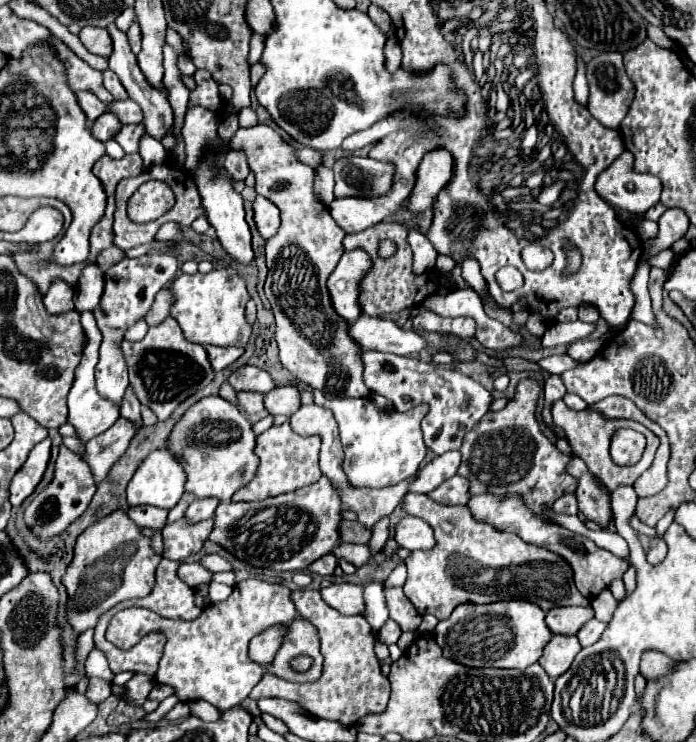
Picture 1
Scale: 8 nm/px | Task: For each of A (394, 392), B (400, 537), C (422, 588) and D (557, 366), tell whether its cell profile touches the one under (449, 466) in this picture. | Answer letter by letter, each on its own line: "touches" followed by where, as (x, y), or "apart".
A: touches (447, 451)
B: apart
C: touches (416, 492)
D: apart

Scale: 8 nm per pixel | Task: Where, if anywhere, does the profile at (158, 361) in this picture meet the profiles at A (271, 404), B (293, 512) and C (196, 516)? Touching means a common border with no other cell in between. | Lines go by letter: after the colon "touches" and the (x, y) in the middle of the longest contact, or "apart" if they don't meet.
A: apart
B: apart
C: apart

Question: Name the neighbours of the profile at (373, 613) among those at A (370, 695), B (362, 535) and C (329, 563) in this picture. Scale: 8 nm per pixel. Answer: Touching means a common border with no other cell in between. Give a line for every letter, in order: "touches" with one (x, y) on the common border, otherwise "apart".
A: touches (368, 622)
B: apart
C: apart

